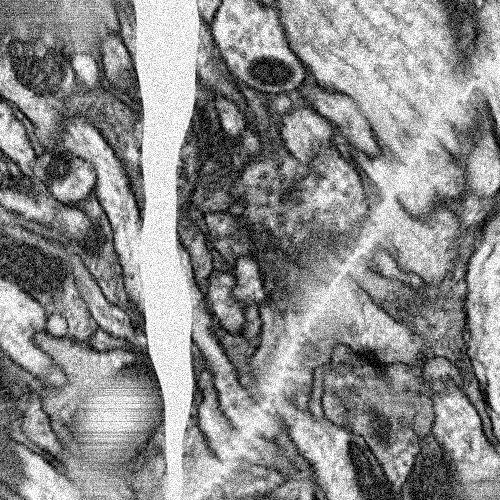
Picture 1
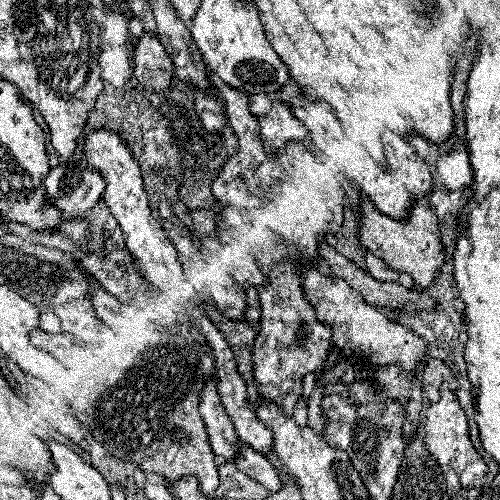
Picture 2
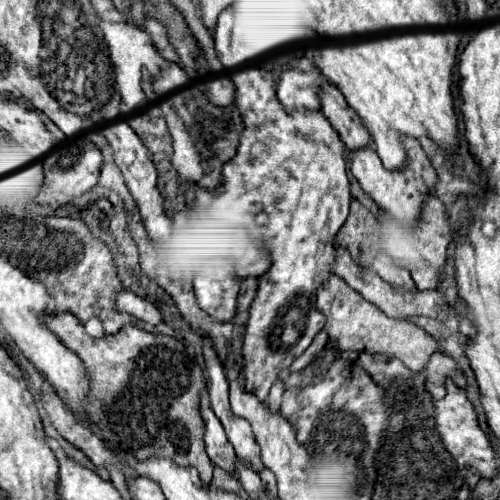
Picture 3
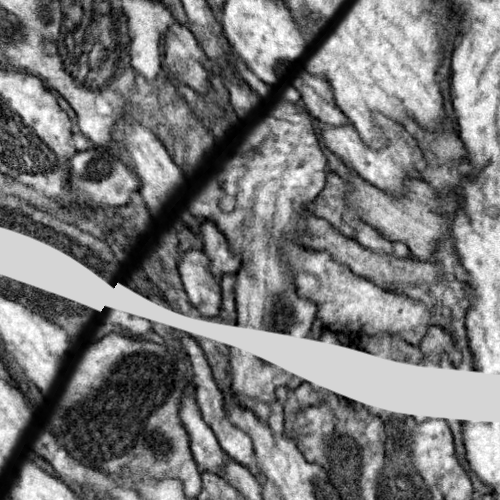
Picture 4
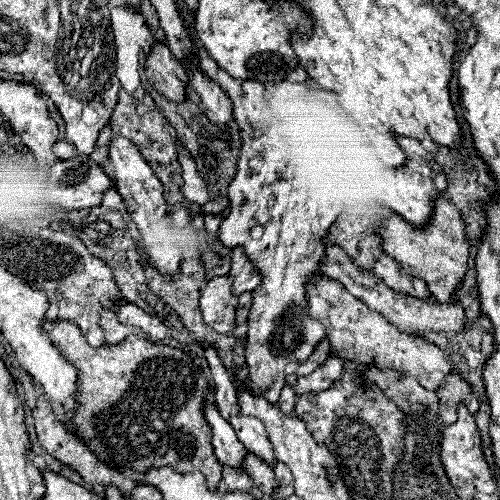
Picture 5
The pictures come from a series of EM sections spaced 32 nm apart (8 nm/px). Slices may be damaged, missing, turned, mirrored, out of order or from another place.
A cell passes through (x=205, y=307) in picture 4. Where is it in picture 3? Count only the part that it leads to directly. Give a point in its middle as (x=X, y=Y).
(x=216, y=287)

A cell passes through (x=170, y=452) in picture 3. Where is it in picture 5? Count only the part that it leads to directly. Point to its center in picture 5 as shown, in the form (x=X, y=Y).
(x=143, y=405)

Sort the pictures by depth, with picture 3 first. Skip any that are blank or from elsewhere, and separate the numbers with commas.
3, 5, 4, 2, 1

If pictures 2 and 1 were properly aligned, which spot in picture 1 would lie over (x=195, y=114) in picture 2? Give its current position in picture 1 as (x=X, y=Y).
(x=214, y=113)

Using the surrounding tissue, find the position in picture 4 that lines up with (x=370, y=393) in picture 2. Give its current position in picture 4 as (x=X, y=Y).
(x=348, y=410)

